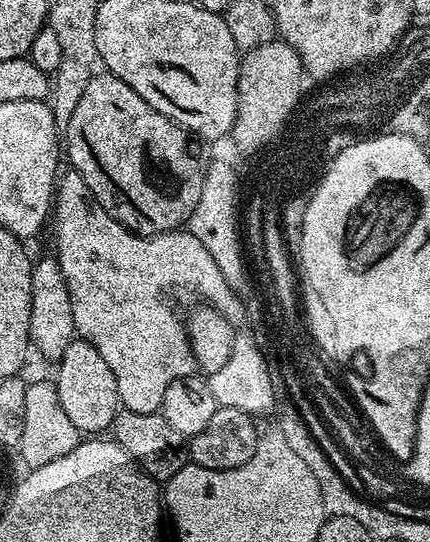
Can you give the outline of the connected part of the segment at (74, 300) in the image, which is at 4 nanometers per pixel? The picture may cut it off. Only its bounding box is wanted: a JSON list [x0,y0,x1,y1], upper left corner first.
[51,172,241,413]

